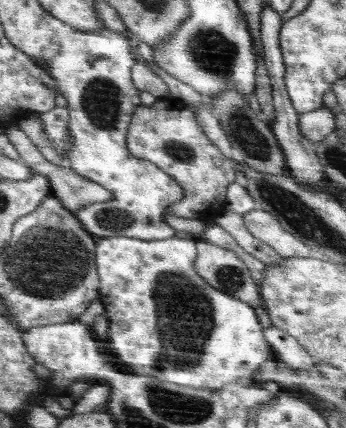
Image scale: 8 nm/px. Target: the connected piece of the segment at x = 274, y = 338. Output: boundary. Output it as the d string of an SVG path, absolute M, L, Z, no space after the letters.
M272 326L265 332L269 344L276 350L280 365L290 369L312 369L315 366L311 354L294 337Z

